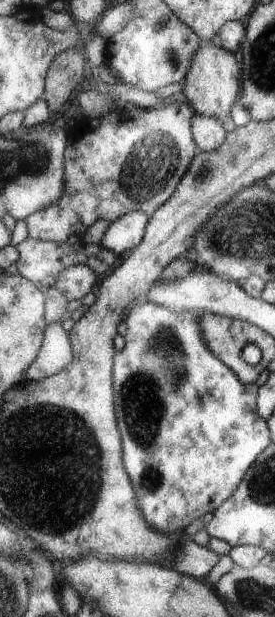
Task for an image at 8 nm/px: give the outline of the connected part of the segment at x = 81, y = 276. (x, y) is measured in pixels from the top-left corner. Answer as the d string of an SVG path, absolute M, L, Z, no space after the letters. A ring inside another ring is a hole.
M75 265L61 271L61 275L57 277L52 286L61 289L69 301L72 299L80 300L87 293L94 291L95 285L100 280L89 267Z

